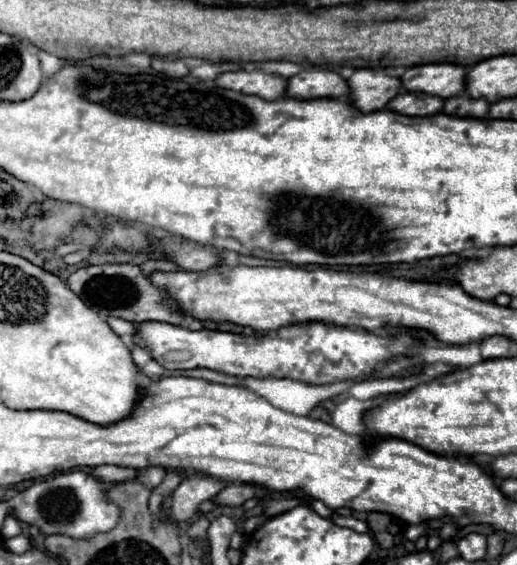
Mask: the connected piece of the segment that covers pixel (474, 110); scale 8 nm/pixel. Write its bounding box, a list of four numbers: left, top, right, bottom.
[443,95,489,119]

